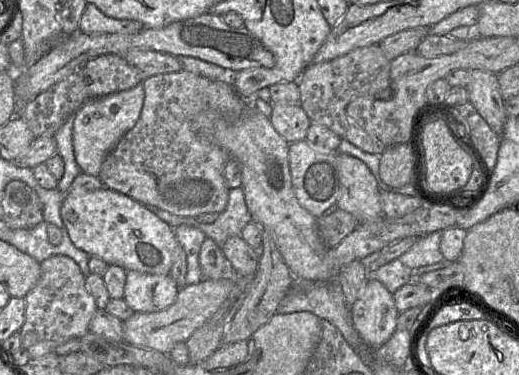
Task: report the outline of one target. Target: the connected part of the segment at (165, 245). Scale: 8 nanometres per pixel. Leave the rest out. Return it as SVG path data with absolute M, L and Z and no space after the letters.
M106 187L92 192L75 192L70 189L64 196L60 216L74 246L90 256L97 256L108 265L120 266L127 271L134 270L156 275L170 273L174 251L179 244L173 228L132 198Z

